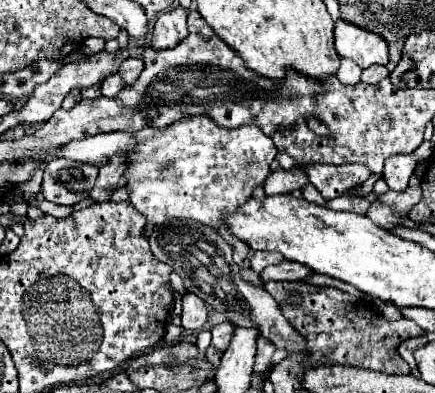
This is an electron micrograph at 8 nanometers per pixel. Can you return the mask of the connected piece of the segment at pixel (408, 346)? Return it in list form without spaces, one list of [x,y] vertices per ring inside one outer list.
[[[408,339],[408,341],[404,341],[404,343],[400,343],[400,347],[398,347],[398,353],[402,355],[402,359],[410,365],[410,369],[412,369],[412,375],[414,377],[418,377],[418,373],[416,373],[416,361],[414,361],[414,357],[412,357],[412,353],[414,353],[414,347],[416,345],[412,345],[412,341]]]

